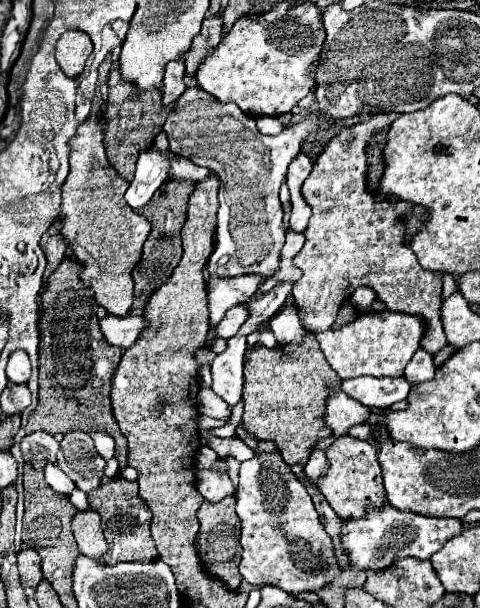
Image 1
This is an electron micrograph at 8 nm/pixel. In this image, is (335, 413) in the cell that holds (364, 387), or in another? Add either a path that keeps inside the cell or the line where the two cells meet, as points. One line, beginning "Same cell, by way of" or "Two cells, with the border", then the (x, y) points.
Two cells, with the border (340, 386), (348, 396), (358, 400), (364, 406), (369, 406), (373, 411)

